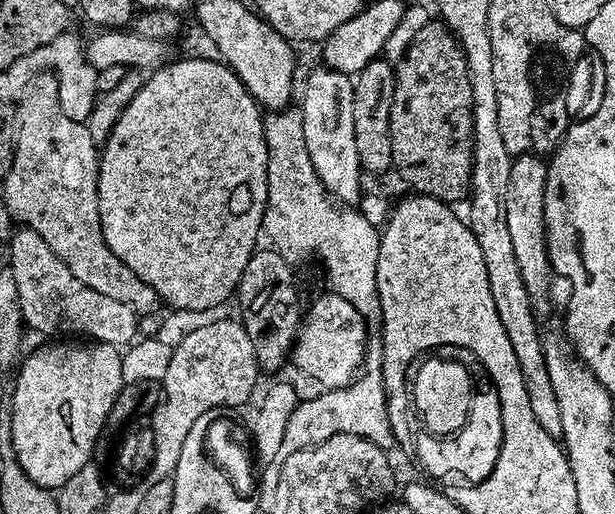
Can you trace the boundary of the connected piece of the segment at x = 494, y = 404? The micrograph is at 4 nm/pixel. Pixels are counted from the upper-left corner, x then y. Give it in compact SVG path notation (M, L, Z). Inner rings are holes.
M487 376L474 383L467 423L454 435L441 437L421 432L415 442L420 464L435 478L457 474L468 483L482 482L497 463L502 442L502 408L497 386Z

